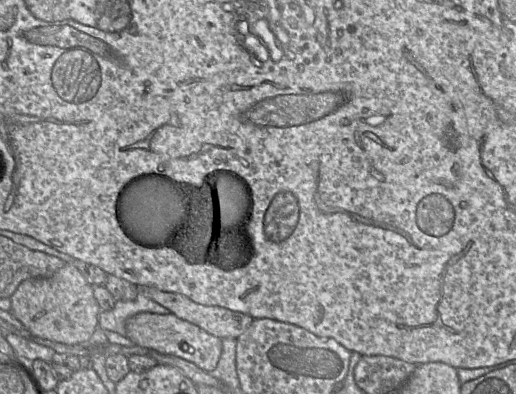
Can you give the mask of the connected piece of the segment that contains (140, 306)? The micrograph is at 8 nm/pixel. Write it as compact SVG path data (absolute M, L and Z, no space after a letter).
M139 289L135 300L116 301L111 310L101 311L98 316L98 327L103 331L113 331L126 337L125 323L127 319L140 312L162 315L171 313L166 307L148 298Z

